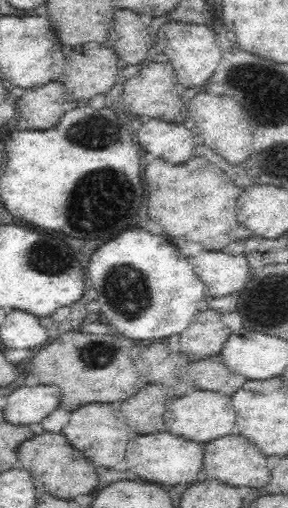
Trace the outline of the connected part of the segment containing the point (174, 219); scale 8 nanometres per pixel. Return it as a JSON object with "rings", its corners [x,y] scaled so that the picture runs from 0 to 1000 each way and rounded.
{"rings":[[[660,309],[635,325],[587,325],[566,313],[538,313],[503,333],[503,364],[517,376],[517,427],[545,435],[580,463],[635,463],[656,474],[691,474],[719,494],[771,494],[809,474],[795,459],[830,447],[816,427],[816,396],[830,380],[816,380],[816,360],[712,309]]]}

